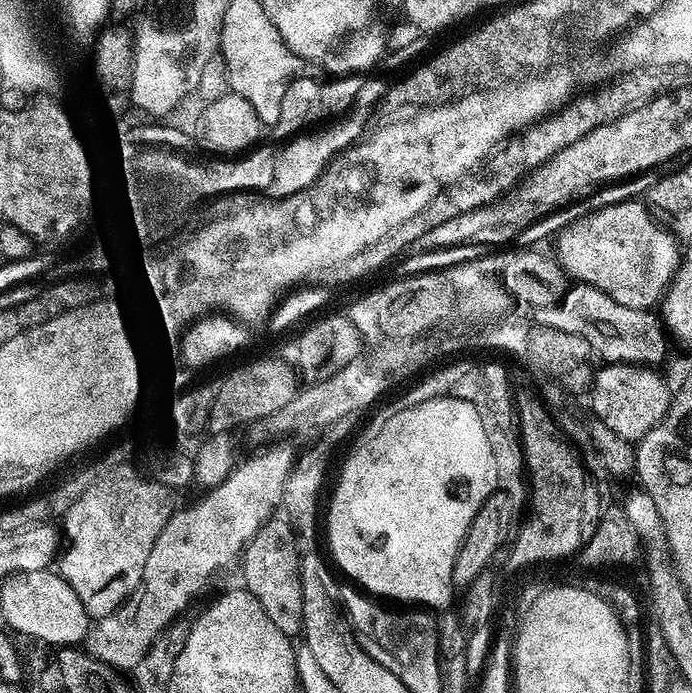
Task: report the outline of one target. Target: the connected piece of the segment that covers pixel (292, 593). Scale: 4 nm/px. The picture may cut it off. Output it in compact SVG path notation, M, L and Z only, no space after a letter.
M273 518L264 521L255 539L251 541L242 556L244 564L244 584L251 596L258 598L262 610L289 638L303 633L303 588L300 577L300 549L296 546L296 534L293 525Z

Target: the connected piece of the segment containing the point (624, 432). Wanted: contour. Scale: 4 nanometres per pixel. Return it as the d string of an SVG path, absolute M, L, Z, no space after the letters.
M609 364L597 371L592 378L590 397L595 419L600 420L618 438L629 442L638 442L650 430L654 430L668 415L668 408L672 405L673 389L659 376L657 369L652 366L638 364Z

